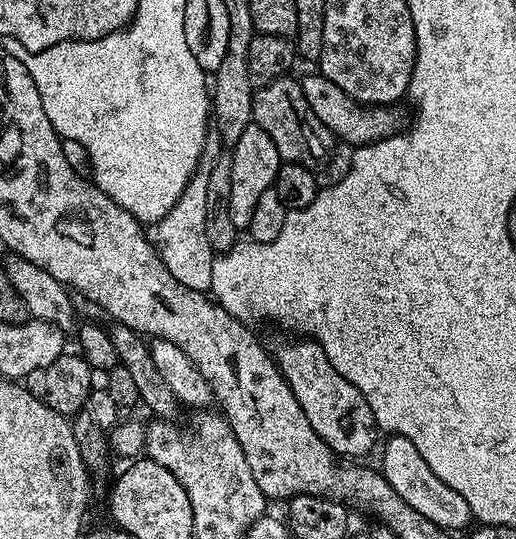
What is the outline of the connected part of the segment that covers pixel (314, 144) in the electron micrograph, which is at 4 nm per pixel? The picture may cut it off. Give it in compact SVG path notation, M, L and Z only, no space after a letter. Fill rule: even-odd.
M288 75L254 90L253 121L261 127L261 131L265 131L265 135L269 135L269 139L273 139L280 158L286 164L304 165L306 169L315 171L327 164L337 139L329 127L313 115L313 107L309 107L309 99L305 99L302 84L293 78Z

